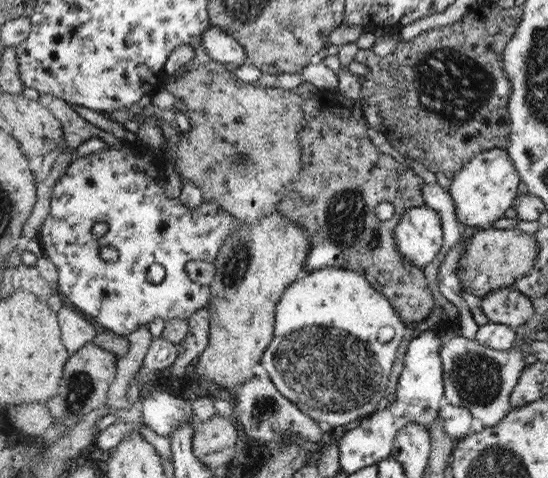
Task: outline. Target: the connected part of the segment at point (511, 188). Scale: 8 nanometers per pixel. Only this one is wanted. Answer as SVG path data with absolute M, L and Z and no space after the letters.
M496 148L474 156L452 179L449 193L460 227L478 226L482 230L504 217L504 212L514 204L520 184L521 176L518 176L519 171L512 161L510 153Z

